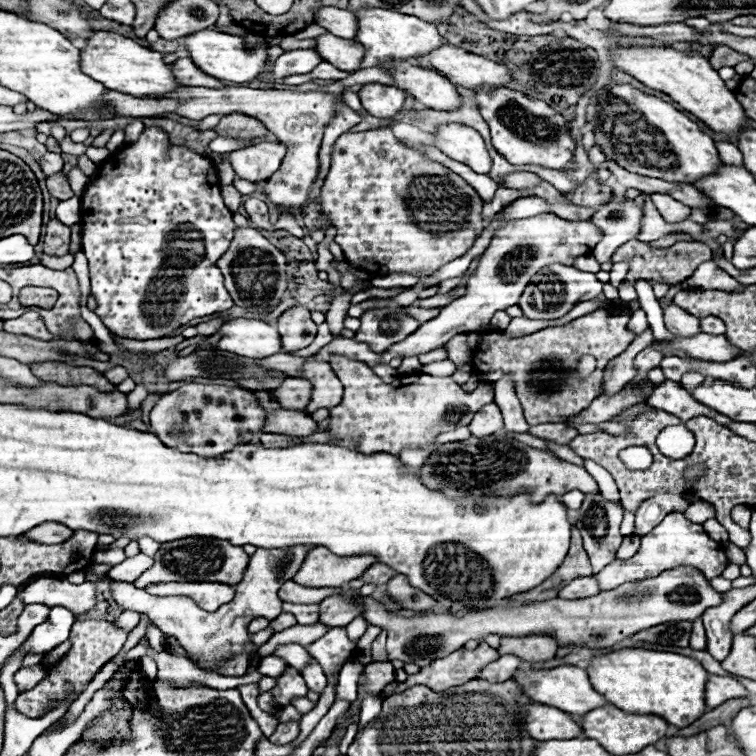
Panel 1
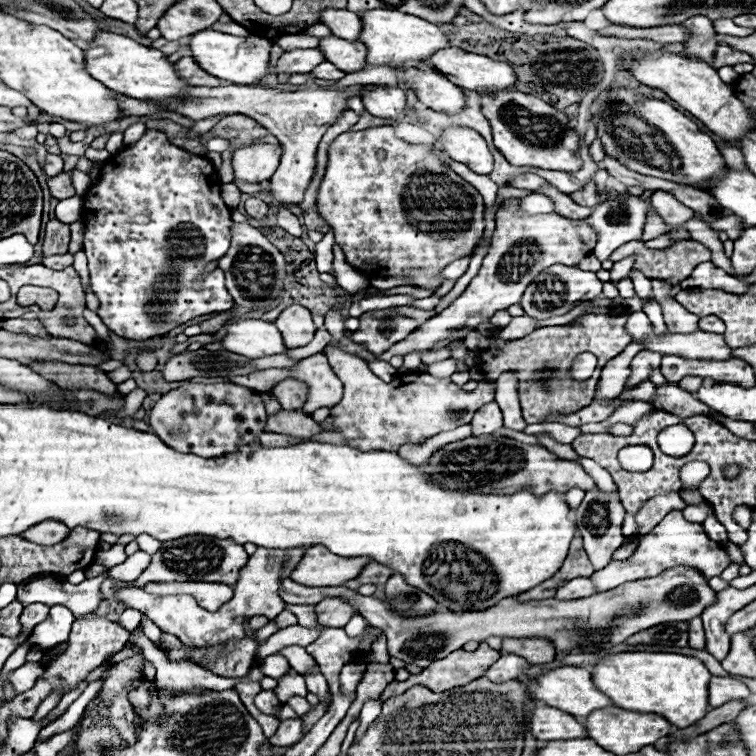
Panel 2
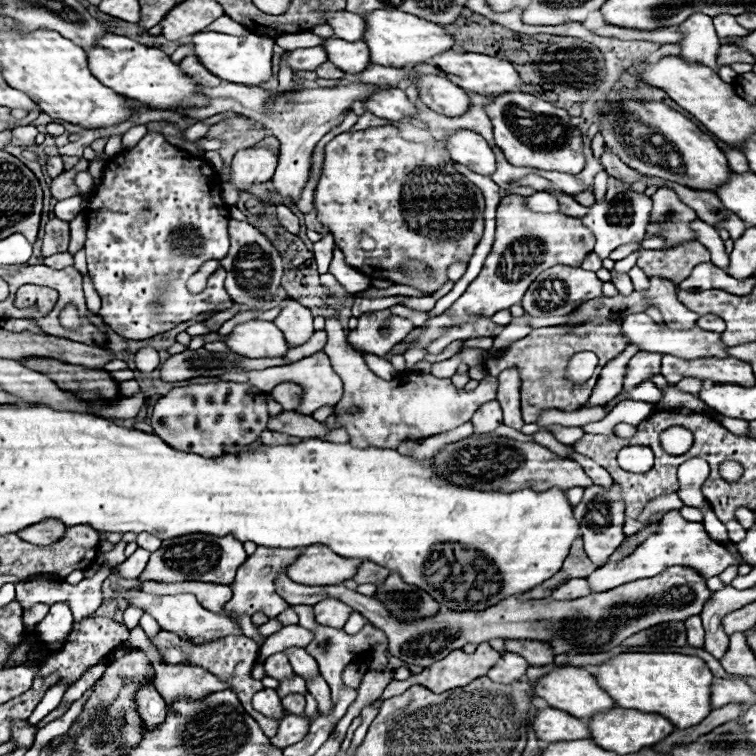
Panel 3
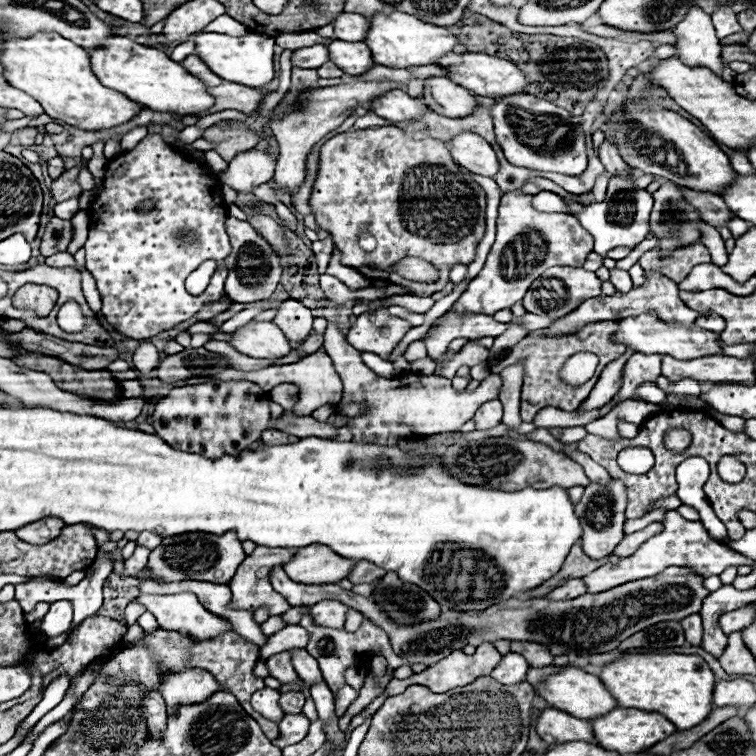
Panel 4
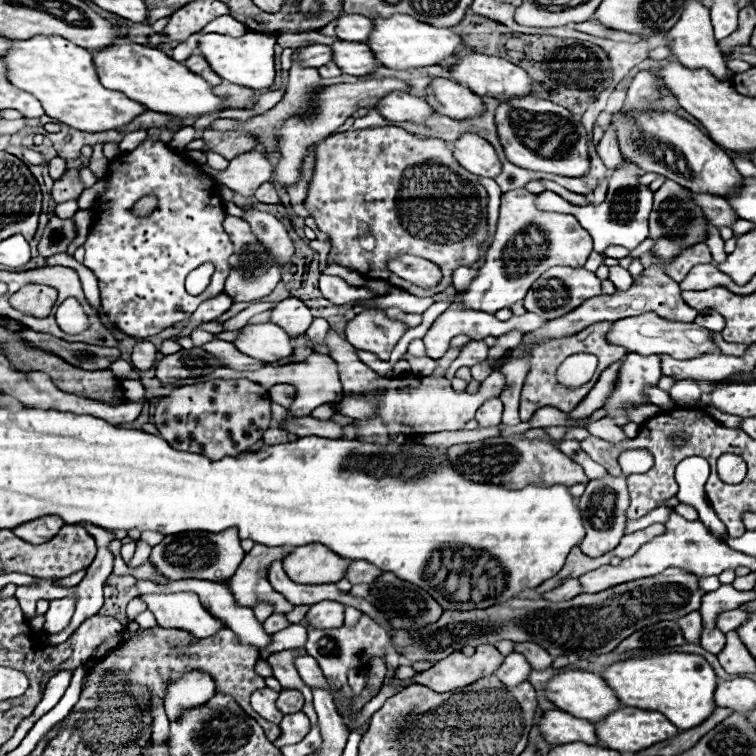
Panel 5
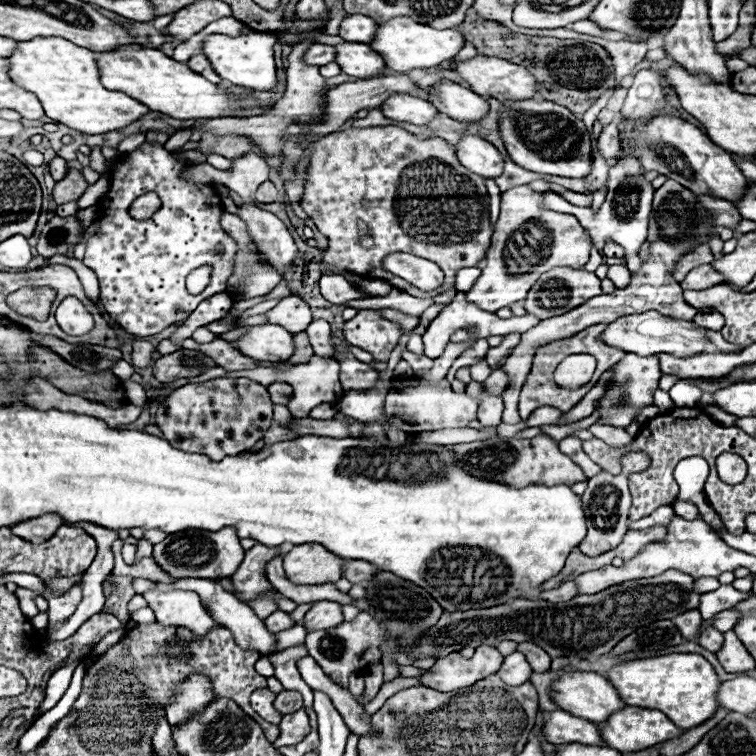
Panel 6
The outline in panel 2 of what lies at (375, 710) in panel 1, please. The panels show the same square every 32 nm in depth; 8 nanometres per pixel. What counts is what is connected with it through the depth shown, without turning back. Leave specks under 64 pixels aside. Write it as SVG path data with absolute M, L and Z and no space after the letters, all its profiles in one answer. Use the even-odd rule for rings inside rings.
M368 700L359 715L360 728L356 730L356 738L354 742L358 742L364 734L364 730L367 730L368 726L380 715L381 713L382 701L378 700Z

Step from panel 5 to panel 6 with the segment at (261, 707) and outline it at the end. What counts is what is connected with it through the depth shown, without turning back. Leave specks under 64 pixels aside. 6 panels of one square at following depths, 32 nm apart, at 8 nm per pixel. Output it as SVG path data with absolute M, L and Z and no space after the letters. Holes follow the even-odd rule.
M260 688L252 694L252 708L268 722L272 724L278 724L282 714L274 710L274 700L276 700L276 694L270 692L268 688Z

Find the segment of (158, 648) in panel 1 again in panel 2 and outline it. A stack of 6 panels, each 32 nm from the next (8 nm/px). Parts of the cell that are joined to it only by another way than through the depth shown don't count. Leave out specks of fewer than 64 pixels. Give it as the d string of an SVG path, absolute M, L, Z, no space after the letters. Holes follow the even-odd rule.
M144 616L144 620L142 620L142 624L144 624L144 634L146 634L154 644L158 644L158 642L160 642L160 636L162 636L162 630L160 630L152 620L148 620L146 616Z

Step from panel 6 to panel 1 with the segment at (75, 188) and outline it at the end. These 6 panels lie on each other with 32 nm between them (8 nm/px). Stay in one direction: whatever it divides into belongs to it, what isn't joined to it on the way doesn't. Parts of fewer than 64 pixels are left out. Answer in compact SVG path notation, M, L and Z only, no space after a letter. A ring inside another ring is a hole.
M56 172L56 174L48 176L48 178L46 178L46 186L48 186L48 192L50 192L52 196L56 196L58 200L68 200L68 198L74 196L74 192L72 192L70 186L68 186L68 178L66 178L66 174L62 174L62 172Z

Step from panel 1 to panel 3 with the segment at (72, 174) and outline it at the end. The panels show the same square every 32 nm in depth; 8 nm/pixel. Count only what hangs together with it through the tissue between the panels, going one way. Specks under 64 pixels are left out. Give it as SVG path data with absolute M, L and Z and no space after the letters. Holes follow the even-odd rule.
M78 172L74 182L76 182L76 186L78 186L78 192L80 192L80 194L90 192L90 190L92 190L92 186L94 186L94 180L92 180L92 176L90 176L88 172Z

